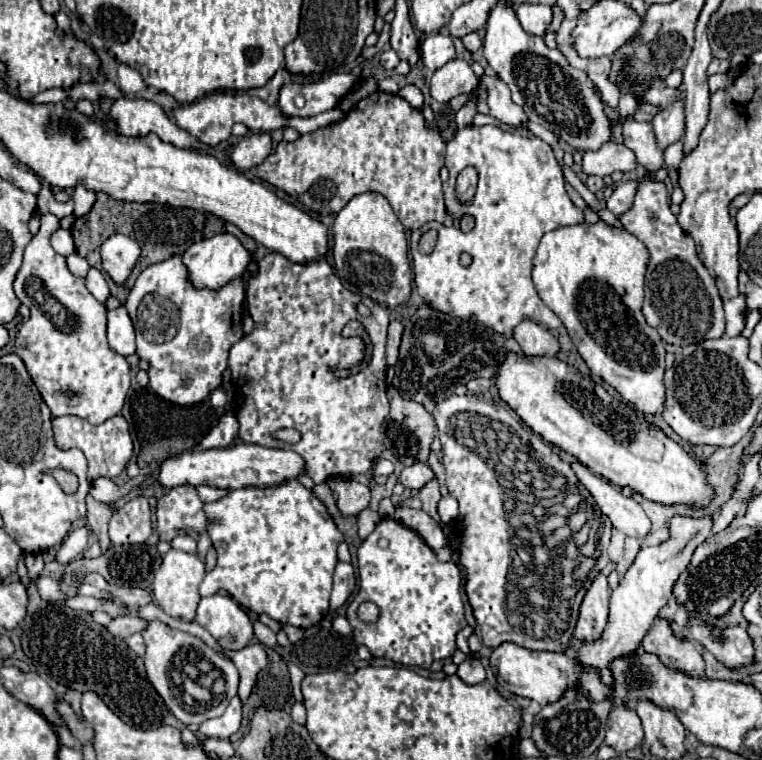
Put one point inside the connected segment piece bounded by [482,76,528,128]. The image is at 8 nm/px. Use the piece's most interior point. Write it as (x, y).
(501, 106)

